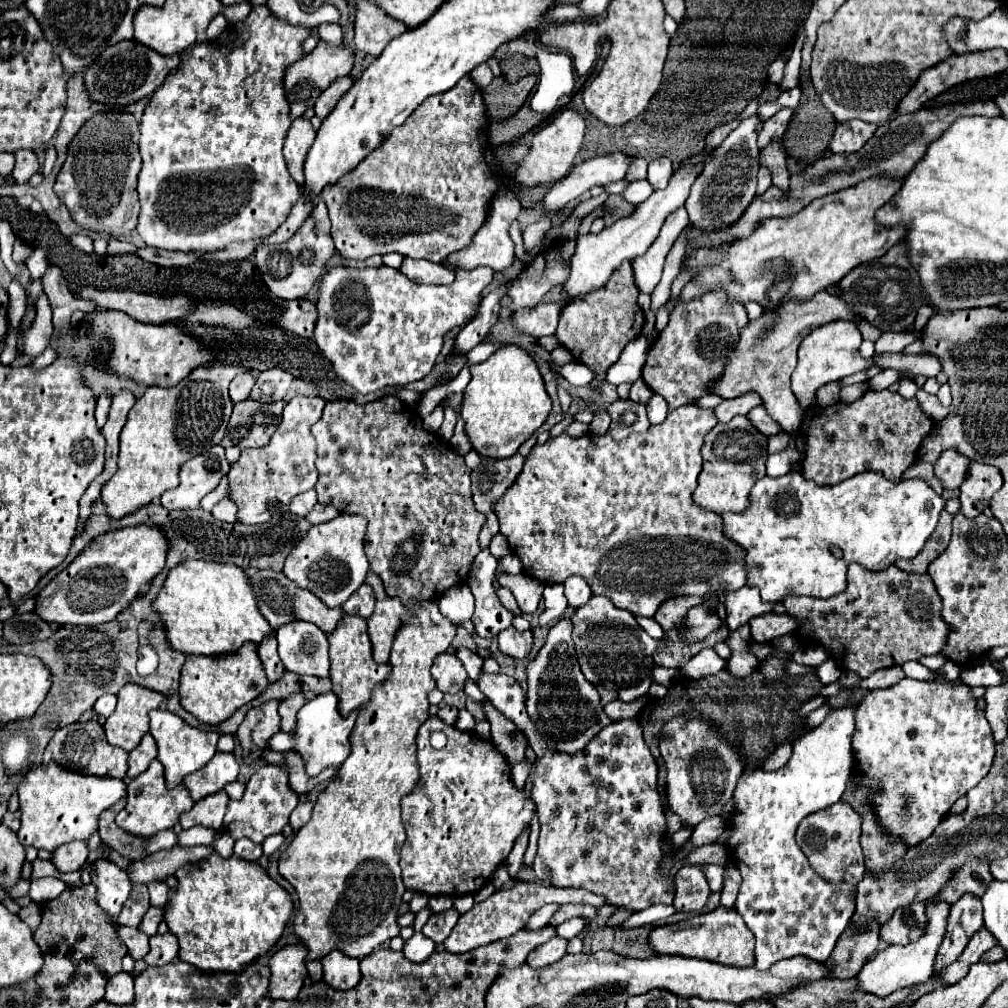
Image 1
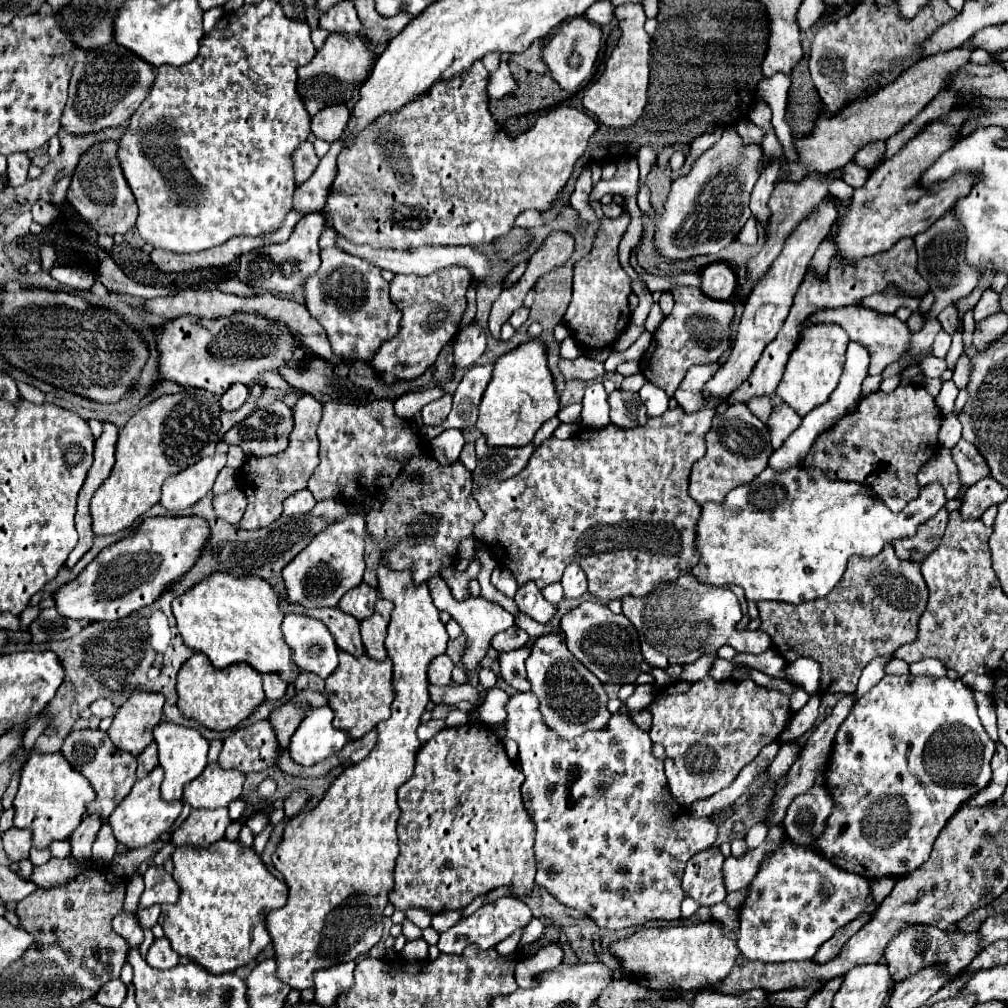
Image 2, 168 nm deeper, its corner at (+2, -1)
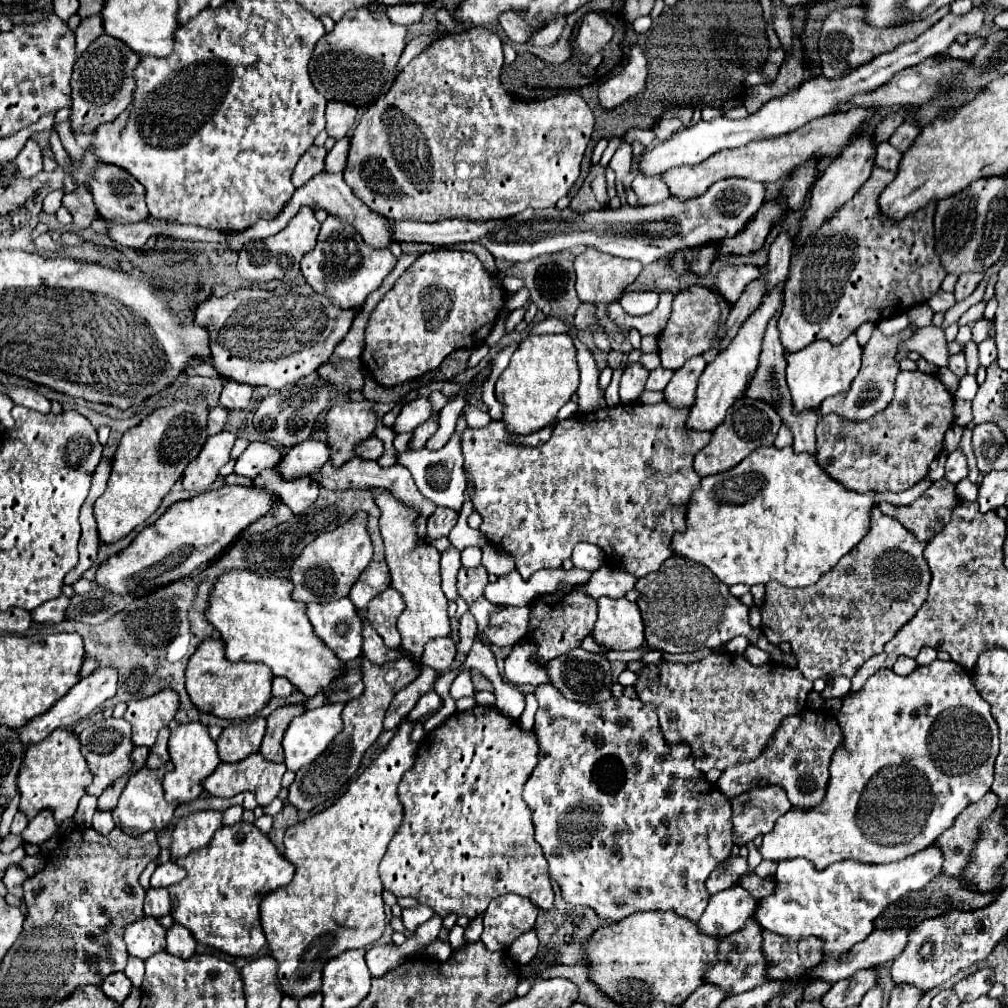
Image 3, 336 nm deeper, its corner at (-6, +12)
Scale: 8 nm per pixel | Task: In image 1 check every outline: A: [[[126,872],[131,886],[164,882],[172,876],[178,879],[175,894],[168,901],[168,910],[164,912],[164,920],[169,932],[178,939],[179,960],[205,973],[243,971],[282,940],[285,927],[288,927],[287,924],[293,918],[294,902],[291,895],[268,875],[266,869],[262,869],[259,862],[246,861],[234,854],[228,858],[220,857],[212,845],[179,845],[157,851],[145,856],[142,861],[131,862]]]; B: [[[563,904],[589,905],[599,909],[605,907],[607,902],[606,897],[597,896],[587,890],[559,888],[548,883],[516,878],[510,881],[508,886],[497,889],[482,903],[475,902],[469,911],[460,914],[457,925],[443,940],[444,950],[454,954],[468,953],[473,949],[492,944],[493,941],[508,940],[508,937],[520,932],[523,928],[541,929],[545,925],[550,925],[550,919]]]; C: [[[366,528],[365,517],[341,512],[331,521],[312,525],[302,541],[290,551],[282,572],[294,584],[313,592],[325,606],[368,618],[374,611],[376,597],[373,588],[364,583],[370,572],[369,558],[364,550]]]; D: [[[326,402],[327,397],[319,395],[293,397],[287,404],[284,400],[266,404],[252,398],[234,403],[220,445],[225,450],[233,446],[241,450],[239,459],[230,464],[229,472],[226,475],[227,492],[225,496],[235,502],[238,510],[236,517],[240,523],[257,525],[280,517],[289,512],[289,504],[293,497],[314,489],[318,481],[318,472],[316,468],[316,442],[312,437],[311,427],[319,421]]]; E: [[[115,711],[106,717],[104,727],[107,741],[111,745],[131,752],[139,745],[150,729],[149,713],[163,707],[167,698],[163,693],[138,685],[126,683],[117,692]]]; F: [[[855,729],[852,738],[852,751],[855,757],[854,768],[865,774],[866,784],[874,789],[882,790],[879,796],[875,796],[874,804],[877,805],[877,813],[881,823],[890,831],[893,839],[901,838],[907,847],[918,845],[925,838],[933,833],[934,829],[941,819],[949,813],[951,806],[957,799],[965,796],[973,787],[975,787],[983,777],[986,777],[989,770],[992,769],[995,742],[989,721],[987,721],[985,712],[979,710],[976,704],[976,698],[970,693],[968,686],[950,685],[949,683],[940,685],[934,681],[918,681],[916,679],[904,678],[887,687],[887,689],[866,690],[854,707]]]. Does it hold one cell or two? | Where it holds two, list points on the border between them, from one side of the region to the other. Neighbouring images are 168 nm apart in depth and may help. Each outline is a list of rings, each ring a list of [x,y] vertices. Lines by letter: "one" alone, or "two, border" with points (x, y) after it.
A: two, border (215, 852), (200, 860), (190, 861), (182, 865), (174, 875)
B: two, border (561, 905), (559, 903), (544, 904), (525, 922), (525, 927)
C: two, border (363, 582), (341, 605), (342, 607)
D: two, border (285, 403), (280, 423), (268, 438), (267, 443), (263, 446), (245, 447), (241, 450)
E: one
F: one

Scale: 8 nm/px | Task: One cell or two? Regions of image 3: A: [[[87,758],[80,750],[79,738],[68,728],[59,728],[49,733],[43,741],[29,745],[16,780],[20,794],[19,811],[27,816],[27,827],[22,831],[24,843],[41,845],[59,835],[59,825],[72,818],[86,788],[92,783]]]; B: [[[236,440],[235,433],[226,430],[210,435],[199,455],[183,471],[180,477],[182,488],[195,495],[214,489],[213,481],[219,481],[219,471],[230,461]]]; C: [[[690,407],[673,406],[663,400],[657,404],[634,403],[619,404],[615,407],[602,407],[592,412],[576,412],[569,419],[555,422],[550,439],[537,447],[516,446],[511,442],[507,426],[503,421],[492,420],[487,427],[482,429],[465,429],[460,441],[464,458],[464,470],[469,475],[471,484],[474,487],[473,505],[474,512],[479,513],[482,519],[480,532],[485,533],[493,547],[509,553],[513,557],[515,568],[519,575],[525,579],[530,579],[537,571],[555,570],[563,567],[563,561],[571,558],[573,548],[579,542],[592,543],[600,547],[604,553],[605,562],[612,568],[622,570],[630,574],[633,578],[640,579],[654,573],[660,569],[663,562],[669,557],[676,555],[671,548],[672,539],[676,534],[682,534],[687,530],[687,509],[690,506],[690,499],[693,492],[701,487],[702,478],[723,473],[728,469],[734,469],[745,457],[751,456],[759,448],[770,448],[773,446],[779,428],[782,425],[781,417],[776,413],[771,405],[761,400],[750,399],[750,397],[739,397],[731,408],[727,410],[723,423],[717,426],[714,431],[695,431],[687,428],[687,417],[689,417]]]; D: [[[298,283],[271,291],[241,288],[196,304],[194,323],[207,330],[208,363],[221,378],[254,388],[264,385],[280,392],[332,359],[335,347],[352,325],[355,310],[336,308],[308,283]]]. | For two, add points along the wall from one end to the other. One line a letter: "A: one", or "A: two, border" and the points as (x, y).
A: two, border (28, 820), (39, 810), (47, 808), (51, 812), (53, 819), (59, 824)
B: one
C: two, border (712, 432), (708, 443), (693, 458), (694, 470), (702, 477)
D: one

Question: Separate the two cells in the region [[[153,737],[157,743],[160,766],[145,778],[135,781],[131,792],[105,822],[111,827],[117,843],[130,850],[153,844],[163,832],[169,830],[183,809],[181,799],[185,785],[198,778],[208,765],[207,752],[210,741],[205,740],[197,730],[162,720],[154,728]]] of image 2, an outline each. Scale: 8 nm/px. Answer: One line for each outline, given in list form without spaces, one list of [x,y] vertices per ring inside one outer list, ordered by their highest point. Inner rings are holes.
[[[172,722],[161,723],[153,730],[154,742],[157,743],[160,768],[164,770],[164,780],[160,786],[163,800],[172,802],[183,799],[185,785],[198,778],[208,765],[207,752],[210,741],[205,740],[201,733],[191,727],[185,727]]]
[[[157,766],[145,778],[135,781],[134,786],[131,787],[131,792],[111,812],[105,823],[111,827],[117,843],[125,845],[130,850],[153,844],[178,819],[183,809],[182,802],[179,800],[167,802],[161,798],[162,780],[164,780],[164,770]]]

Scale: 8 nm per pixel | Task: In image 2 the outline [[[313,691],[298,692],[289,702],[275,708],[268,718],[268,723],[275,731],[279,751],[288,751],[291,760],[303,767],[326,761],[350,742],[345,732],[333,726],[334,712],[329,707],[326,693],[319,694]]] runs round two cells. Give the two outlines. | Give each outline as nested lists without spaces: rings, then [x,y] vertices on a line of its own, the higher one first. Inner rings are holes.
[[[314,690],[298,692],[289,702],[283,704],[271,712],[268,723],[275,731],[279,751],[287,751],[290,738],[304,720],[308,710],[315,707],[328,706],[326,693],[319,694]]]
[[[322,706],[308,710],[290,738],[287,751],[293,762],[310,767],[338,754],[350,742],[347,734],[333,726],[334,712]]]

